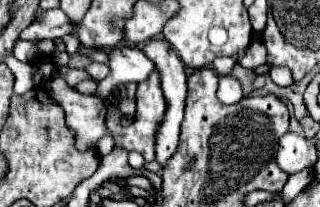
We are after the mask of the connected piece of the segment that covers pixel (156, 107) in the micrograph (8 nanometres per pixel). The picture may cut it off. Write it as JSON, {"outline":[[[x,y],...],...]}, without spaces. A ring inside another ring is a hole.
{"outline":[[[153,73],[147,81],[137,87],[137,113],[129,127],[121,129],[117,125],[119,115],[107,115],[111,133],[115,135],[115,145],[121,145],[127,151],[137,151],[145,161],[155,159],[155,129],[167,113],[167,101],[159,85],[159,73]]]}

